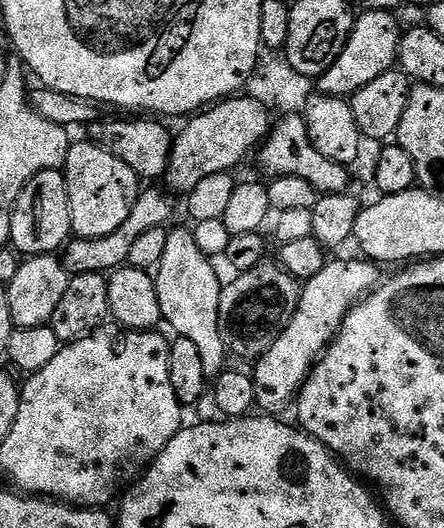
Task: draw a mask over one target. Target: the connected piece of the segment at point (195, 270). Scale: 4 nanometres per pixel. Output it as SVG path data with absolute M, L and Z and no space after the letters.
M189 227L173 229L164 248L164 258L160 258L156 269L156 283L163 321L170 323L175 337L188 338L188 342L199 348L204 374L216 378L227 367L228 349L220 334L220 298L224 284L218 281L219 269L210 264L213 264L211 257L202 253Z

